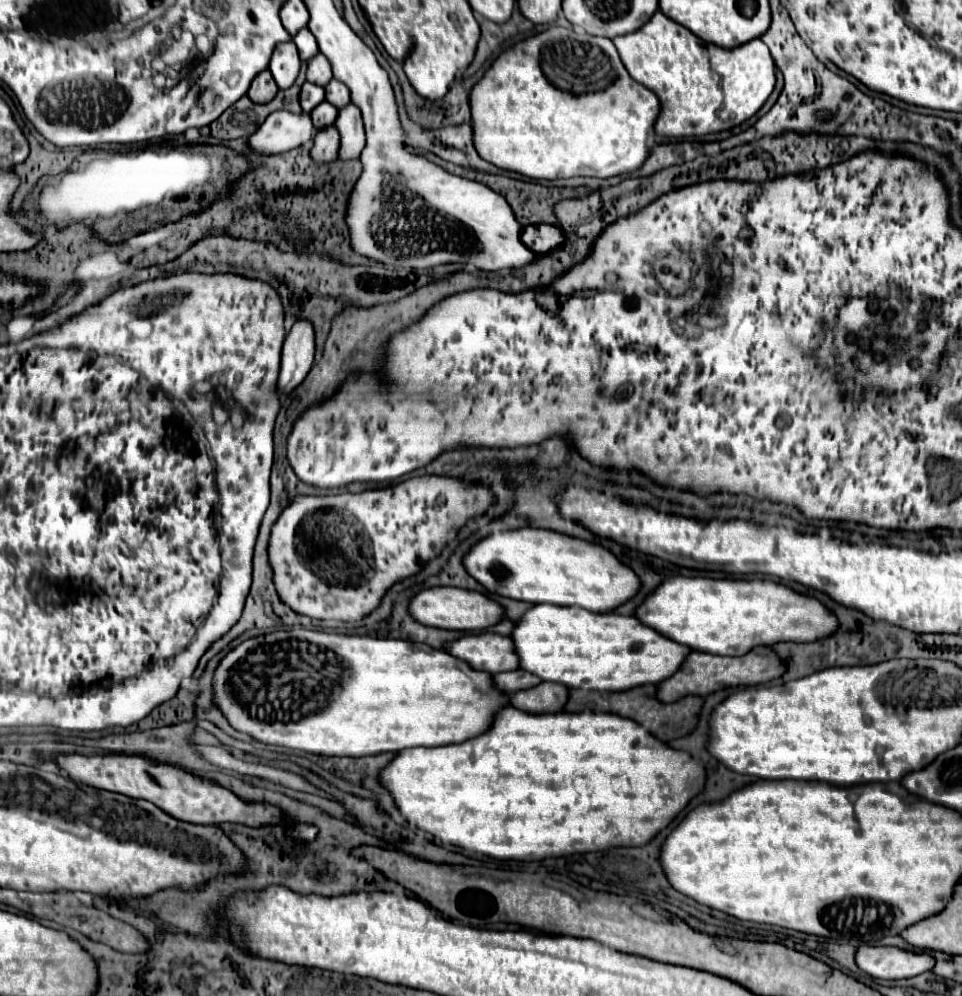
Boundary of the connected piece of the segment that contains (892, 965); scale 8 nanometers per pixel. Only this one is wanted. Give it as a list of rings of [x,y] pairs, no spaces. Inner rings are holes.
[[[867,946],[855,950],[857,966],[879,980],[901,980],[923,974],[935,966],[929,954],[913,954],[893,946]]]

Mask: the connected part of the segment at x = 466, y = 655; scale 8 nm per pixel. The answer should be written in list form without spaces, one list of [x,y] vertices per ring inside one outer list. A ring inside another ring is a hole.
[[[493,632],[457,638],[449,644],[443,644],[443,650],[467,662],[473,670],[489,674],[517,668],[517,658],[513,658],[513,646],[509,646],[509,636],[499,636]]]

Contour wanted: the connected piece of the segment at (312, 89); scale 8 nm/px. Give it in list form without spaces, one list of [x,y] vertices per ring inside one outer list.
[[[305,82],[303,88],[301,88],[301,108],[303,112],[311,112],[317,104],[321,104],[325,100],[325,90],[321,86],[315,86],[311,82]]]

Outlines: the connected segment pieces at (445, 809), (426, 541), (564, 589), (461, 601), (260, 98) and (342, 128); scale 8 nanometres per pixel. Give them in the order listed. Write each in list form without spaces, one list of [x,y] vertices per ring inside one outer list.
[[[503,706],[495,712],[493,722],[489,730],[483,734],[469,738],[461,744],[447,744],[447,746],[437,746],[437,748],[405,748],[393,756],[391,762],[387,762],[385,768],[379,772],[379,784],[391,794],[397,810],[403,814],[403,818],[427,832],[439,838],[445,844],[453,844],[471,852],[479,852],[497,860],[543,860],[549,856],[565,856],[565,854],[581,854],[581,852],[595,852],[595,850],[605,850],[611,846],[643,846],[647,844],[659,830],[663,830],[685,806],[687,802],[701,792],[705,784],[705,770],[703,764],[693,760],[687,752],[673,750],[661,740],[653,738],[645,728],[641,728],[637,722],[629,718],[621,718],[617,714],[607,714],[607,712],[557,712],[557,714],[529,714],[523,710],[517,710],[513,706]]]
[[[443,476],[409,478],[395,486],[361,494],[299,496],[289,508],[283,510],[271,530],[269,562],[275,572],[273,580],[277,592],[287,606],[309,618],[343,622],[359,620],[377,608],[383,592],[391,584],[405,576],[417,574],[421,566],[445,546],[453,530],[459,528],[461,522],[485,512],[489,502],[491,500],[485,486],[465,484],[463,480]]]
[[[519,528],[519,530],[507,530],[489,534],[487,538],[479,540],[469,548],[469,552],[463,556],[463,566],[469,576],[473,576],[485,590],[497,596],[523,600],[531,604],[561,604],[561,606],[579,606],[589,612],[609,612],[635,596],[639,590],[639,578],[633,574],[631,568],[623,566],[609,550],[605,550],[599,544],[573,538],[561,532],[543,530],[543,528]]]
[[[435,586],[435,588],[421,590],[409,600],[409,616],[425,626],[467,632],[467,630],[483,630],[497,624],[503,616],[503,608],[481,592],[471,592],[451,586]]]
[[[263,70],[263,72],[257,74],[255,80],[251,82],[251,88],[249,88],[247,96],[249,96],[253,102],[257,102],[257,104],[265,104],[265,102],[273,100],[273,96],[277,94],[277,90],[279,90],[279,88],[277,88],[271,72],[269,72],[269,70]]]
[[[349,102],[339,110],[339,116],[335,120],[335,126],[341,134],[341,158],[359,158],[363,144],[365,144],[365,130],[361,120],[361,110]]]

